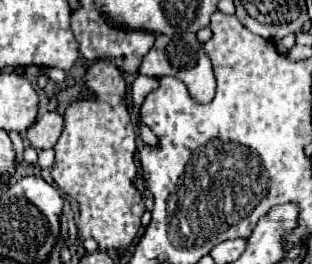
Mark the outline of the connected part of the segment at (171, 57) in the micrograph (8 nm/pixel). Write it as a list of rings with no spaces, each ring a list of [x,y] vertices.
[[[185,33],[177,37],[167,37],[167,35],[157,35],[153,49],[143,57],[143,63],[139,67],[141,75],[173,75],[179,81],[187,85],[187,91],[191,97],[199,103],[211,103],[215,97],[215,75],[213,75],[213,65],[203,49],[203,45],[197,41],[195,33]]]

